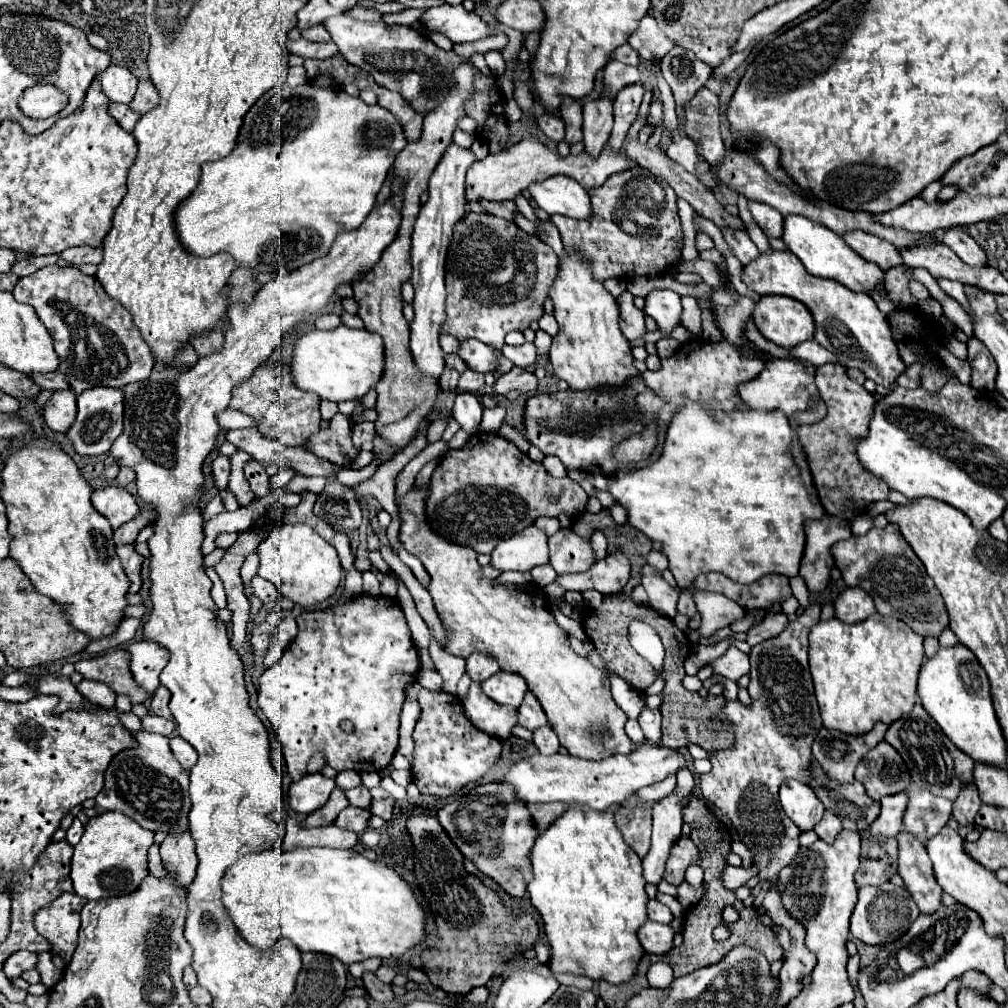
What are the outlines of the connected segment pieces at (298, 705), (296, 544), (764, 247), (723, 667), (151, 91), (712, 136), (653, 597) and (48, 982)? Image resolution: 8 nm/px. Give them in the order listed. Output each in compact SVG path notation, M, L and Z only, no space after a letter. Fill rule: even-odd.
M360 595L354 601L348 601L346 605L330 605L324 611L302 611L296 617L296 621L298 621L298 635L292 639L292 643L288 645L288 649L284 651L280 661L274 663L270 669L266 669L264 675L258 681L260 683L258 685L258 707L270 719L270 723L276 727L280 743L282 743L282 749L288 749L284 753L284 757L286 757L288 773L290 773L292 781L300 781L306 775L306 765L308 765L308 761L310 761L310 757L314 753L322 753L326 757L326 763L332 769L336 769L338 773L346 771L346 769L352 769L352 771L358 771L358 773L362 773L362 771L382 771L392 761L392 757L396 753L396 747L398 747L400 711L402 711L402 703L404 703L404 695L406 695L406 685L410 685L410 681L416 681L416 673L420 669L418 651L416 651L416 647L412 643L410 629L406 625L406 619L404 619L404 613L402 613L398 601L390 599L390 597L380 597L380 595L378 597ZM344 719L350 719L354 723L354 731L352 733L344 733L340 729L340 723Z
M282 523L270 531L270 535L258 545L260 567L258 575L272 581L280 595L290 599L300 607L308 607L332 597L342 579L342 567L336 555L336 549L324 541L308 525L288 525Z
M742 201L738 203L738 209L744 211L744 217L740 217L740 219L742 219L744 225L748 227L748 233L750 233L750 237L752 237L752 241L756 243L756 247L758 247L760 251L768 251L768 249L770 249L768 237L762 233L762 229L758 229L758 225L754 225L754 221L750 221L750 213L746 213L746 205L742 205Z
M730 647L724 657L716 659L716 661L710 661L708 665L714 669L714 673L718 673L722 677L728 677L732 681L738 681L750 669L748 655L742 653L742 651L738 651L736 647Z
M150 79L138 81L138 91L136 91L130 107L142 115L142 113L146 113L158 105L158 97L160 97L158 89Z
M702 87L692 101L682 109L684 133L698 141L698 149L710 165L716 165L724 157L724 139L720 133L720 105L718 97Z
M644 565L640 573L642 573L642 585L650 599L650 607L654 607L660 615L666 615L672 619L676 615L676 601L678 601L676 589L672 589L664 581L662 573L658 573L650 565Z
M40 953L38 955L38 973L40 973L41 982L46 987L52 988L62 979L63 971L56 970L51 953Z

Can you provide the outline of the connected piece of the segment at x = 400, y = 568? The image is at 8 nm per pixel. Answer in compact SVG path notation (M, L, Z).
M390 547L382 549L380 553L382 553L384 561L390 565L390 569L400 575L400 579L402 579L404 585L408 587L410 595L414 597L414 603L416 603L416 609L418 609L420 617L422 617L422 619L426 621L426 625L434 631L434 637L436 637L438 643L442 645L442 641L446 641L446 631L444 631L444 627L440 625L440 619L438 619L438 613L436 613L434 605L432 605L430 593L416 581L416 577L412 575L412 571L398 559L398 555L396 555Z

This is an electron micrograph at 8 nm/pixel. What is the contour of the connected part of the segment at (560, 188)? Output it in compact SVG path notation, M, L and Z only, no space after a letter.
M558 175L540 183L530 183L528 191L538 207L548 215L586 217L586 213L590 213L588 191L570 177Z

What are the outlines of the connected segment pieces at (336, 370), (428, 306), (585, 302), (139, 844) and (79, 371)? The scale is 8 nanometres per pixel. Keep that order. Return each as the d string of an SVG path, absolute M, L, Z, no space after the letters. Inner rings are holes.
M340 325L332 331L312 329L294 343L290 365L296 387L304 391L314 391L320 399L334 403L356 401L378 383L378 377L382 377L382 339L366 329L352 329L346 325Z
M456 143L446 149L446 157L436 167L436 173L430 177L428 203L422 205L420 215L412 233L412 285L414 285L414 321L410 323L410 351L414 367L428 377L440 377L444 371L444 351L438 345L440 325L444 323L444 261L446 251L452 241L452 227L466 213L466 171L476 161L472 151L460 149Z
M564 251L548 295L560 325L550 349L550 363L556 377L564 379L572 389L596 389L600 385L622 385L626 379L640 375L632 365L634 357L628 339L618 327L618 303L602 281L594 279L588 259Z
M106 811L88 819L80 843L74 847L72 857L72 883L74 893L88 899L104 899L132 893L142 877L146 877L146 851L154 843L152 831L142 829L122 813Z
M52 265L32 273L30 277L22 277L12 293L16 301L32 305L38 319L46 325L54 339L54 351L60 357L56 371L66 375L70 389L76 395L94 385L122 389L124 385L142 381L150 375L154 359L150 357L148 345L132 325L126 309L122 309L118 301L106 297L96 277L84 275L78 267ZM94 365L100 373L94 371Z

